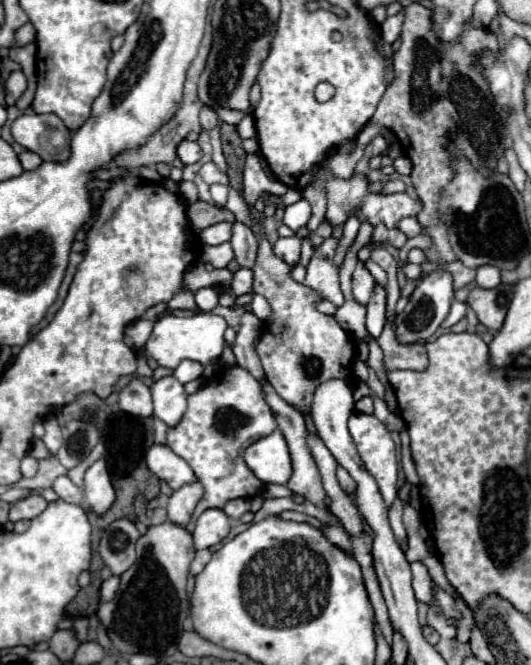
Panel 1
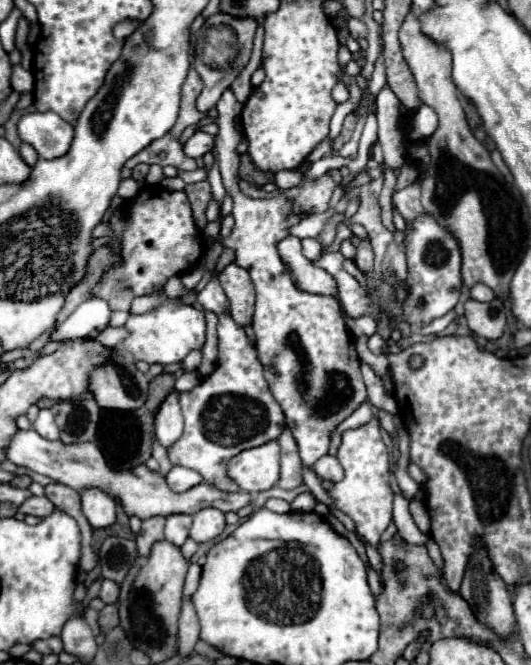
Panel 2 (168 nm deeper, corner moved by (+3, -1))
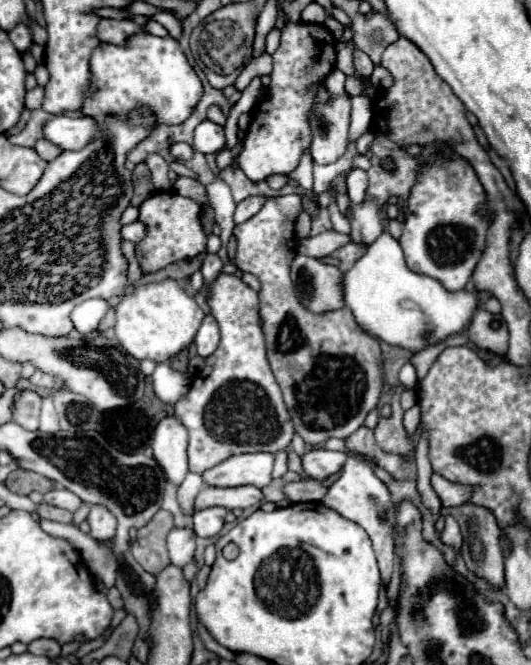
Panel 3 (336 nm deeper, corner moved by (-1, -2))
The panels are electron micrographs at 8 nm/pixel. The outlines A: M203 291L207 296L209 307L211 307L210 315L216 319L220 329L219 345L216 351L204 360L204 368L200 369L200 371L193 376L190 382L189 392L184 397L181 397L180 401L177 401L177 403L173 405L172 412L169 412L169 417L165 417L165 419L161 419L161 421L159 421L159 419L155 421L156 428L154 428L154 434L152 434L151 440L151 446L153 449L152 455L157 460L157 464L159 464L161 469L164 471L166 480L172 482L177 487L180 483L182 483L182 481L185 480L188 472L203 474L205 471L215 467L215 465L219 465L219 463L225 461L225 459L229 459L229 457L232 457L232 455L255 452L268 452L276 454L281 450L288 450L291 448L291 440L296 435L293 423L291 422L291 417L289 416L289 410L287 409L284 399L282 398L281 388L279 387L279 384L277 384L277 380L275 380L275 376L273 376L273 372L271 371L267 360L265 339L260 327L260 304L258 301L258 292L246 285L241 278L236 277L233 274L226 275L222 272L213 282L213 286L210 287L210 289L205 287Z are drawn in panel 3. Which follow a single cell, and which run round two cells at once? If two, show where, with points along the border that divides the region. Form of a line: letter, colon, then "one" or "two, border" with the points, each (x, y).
A: two, border (172, 411), (187, 432), (186, 456), (187, 468), (190, 471)

